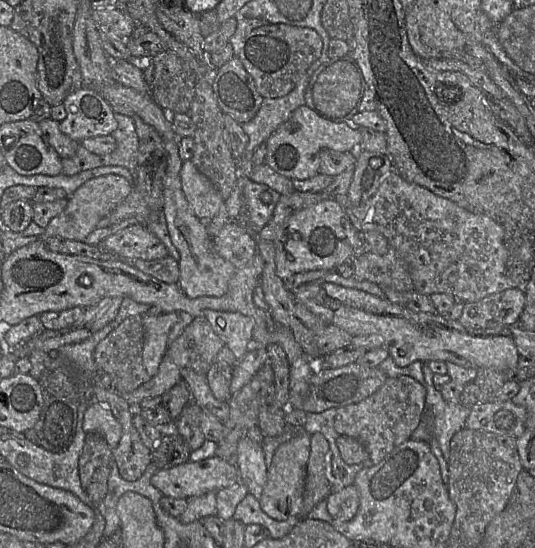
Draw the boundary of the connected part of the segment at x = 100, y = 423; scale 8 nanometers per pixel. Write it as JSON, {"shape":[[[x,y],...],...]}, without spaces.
{"shape":[[[93,401],[84,414],[83,429],[85,433],[100,434],[114,450],[122,436],[122,426],[114,417],[112,411],[98,401]]]}

